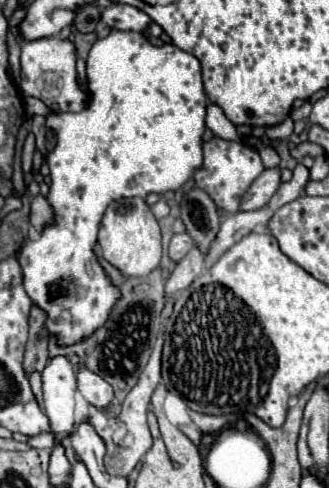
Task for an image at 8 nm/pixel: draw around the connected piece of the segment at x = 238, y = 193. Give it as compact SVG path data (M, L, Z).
M214 136L210 142L204 144L204 166L194 174L194 182L198 188L202 188L218 208L232 214L238 212L240 200L248 186L264 172L264 164L258 156L258 152L242 142L226 142L218 136Z

